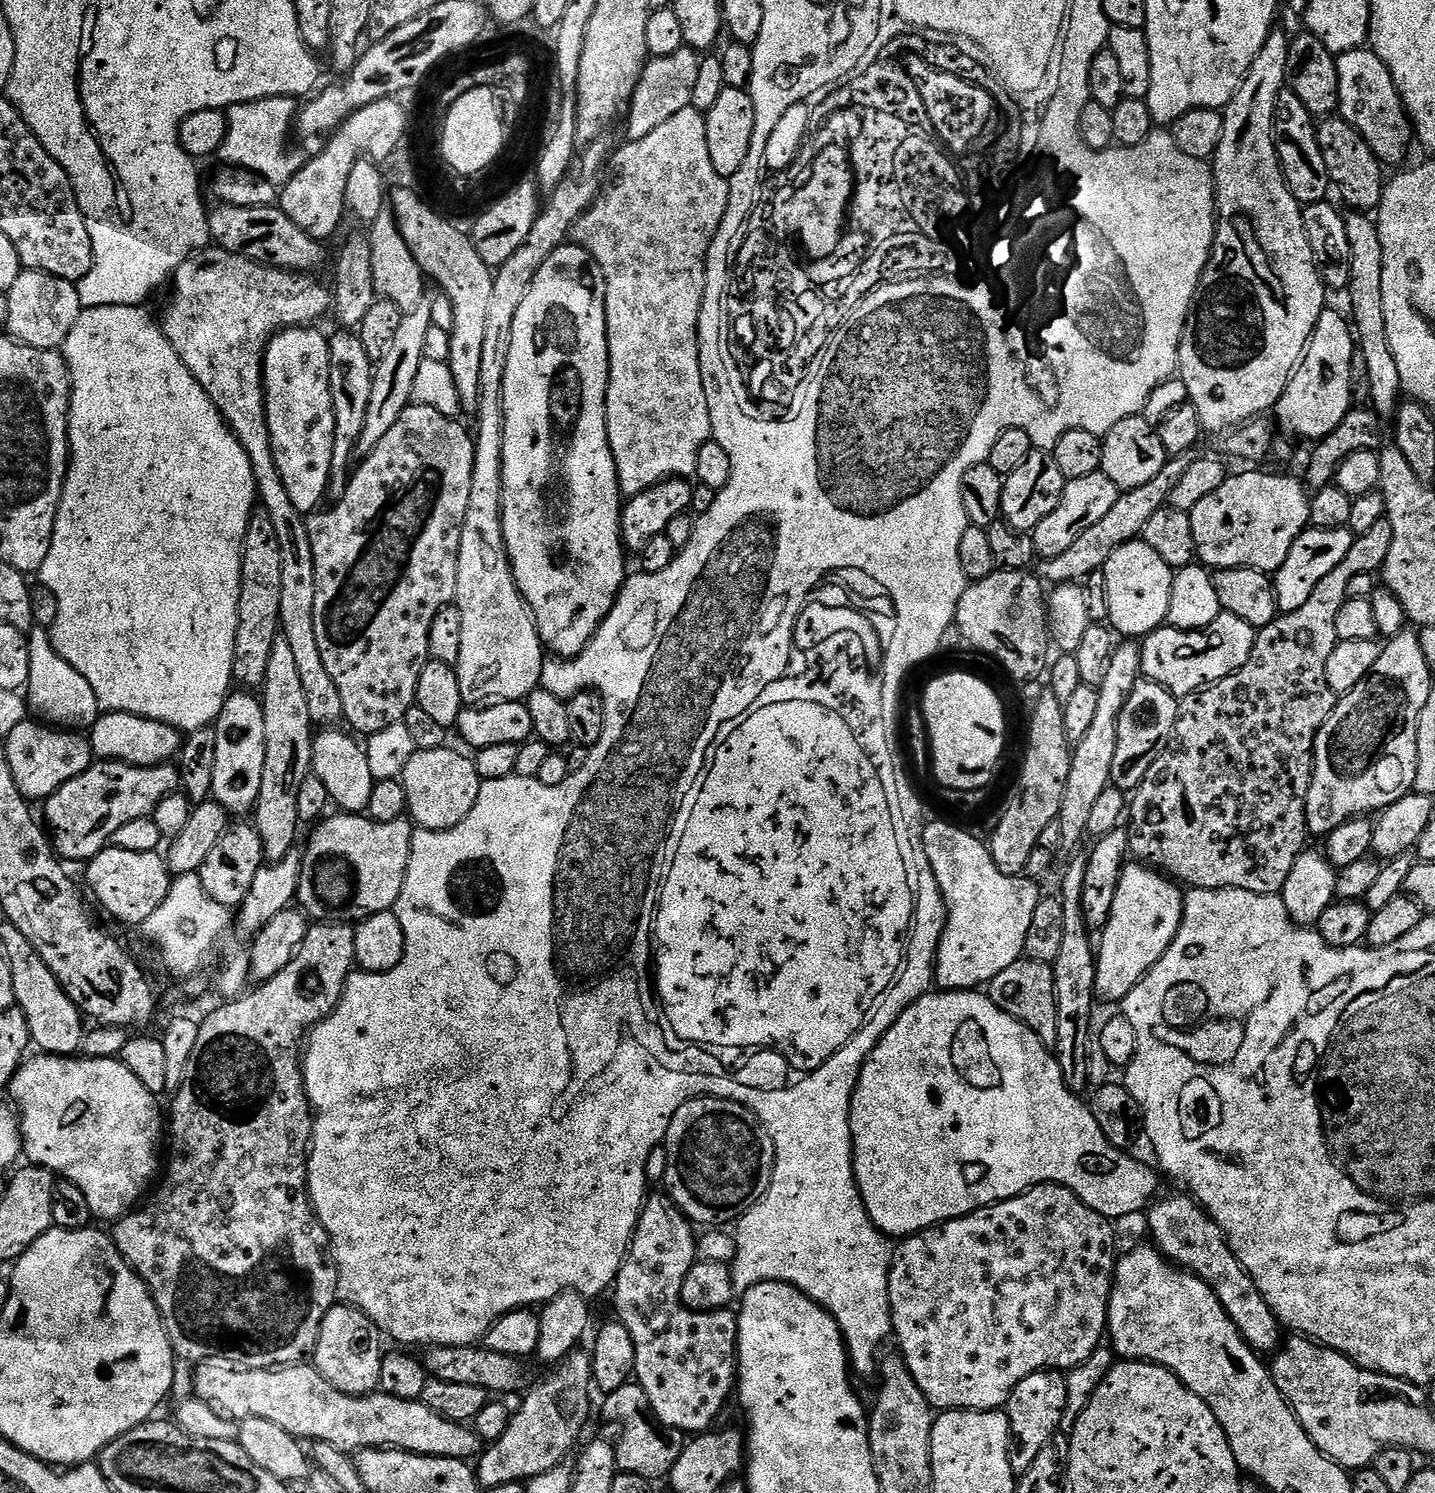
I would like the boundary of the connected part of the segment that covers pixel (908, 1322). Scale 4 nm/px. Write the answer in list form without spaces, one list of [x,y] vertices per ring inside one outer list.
[[[1041,1184],[1040,1187],[1032,1188],[1028,1192],[1021,1194],[1021,1196],[1004,1200],[1001,1204],[993,1204],[990,1208],[980,1208],[976,1212],[966,1214],[962,1218],[948,1220],[945,1224],[935,1224],[933,1228],[923,1228],[922,1231],[915,1232],[913,1236],[903,1237],[903,1239],[897,1243],[900,1244],[897,1248],[895,1245],[894,1251],[892,1252],[892,1269],[888,1275],[888,1301],[890,1302],[890,1310],[892,1311],[894,1340],[900,1343],[900,1348],[898,1348],[899,1355],[904,1357],[904,1361],[910,1370],[910,1374],[914,1378],[914,1382],[918,1382],[922,1394],[928,1399],[933,1409],[971,1410],[974,1412],[990,1412],[1003,1409],[1008,1403],[1014,1386],[1018,1386],[1018,1382],[1022,1382],[1022,1378],[1030,1378],[1030,1374],[1045,1370],[1074,1369],[1082,1362],[1086,1362],[1086,1358],[1090,1358],[1090,1354],[1094,1354],[1096,1348],[1101,1347],[1103,1340],[1100,1339],[1105,1339],[1108,1330],[1108,1299],[1112,1293],[1112,1278],[1116,1275],[1116,1261],[1118,1259],[1118,1251],[1116,1252],[1116,1232],[1112,1228],[1115,1228],[1113,1221],[1108,1220],[1102,1214],[1098,1214],[1094,1210],[1090,1210],[1090,1206],[1083,1204],[1070,1189],[1064,1188],[1061,1184]]]

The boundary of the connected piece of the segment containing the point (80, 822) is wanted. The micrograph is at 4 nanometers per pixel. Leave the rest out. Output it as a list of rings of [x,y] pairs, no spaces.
[[[100,760],[94,762],[78,778],[70,778],[70,782],[63,784],[60,789],[43,801],[43,819],[46,821],[47,831],[50,833],[52,847],[56,855],[68,860],[87,862],[95,858],[102,849],[112,844],[114,834],[126,826],[126,822],[134,822],[143,816],[151,817],[156,807],[166,797],[181,791],[180,770],[175,763],[159,764],[143,768],[133,764],[123,764],[120,760]]]

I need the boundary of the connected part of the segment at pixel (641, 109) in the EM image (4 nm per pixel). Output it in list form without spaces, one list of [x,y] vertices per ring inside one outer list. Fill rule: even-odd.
[[[687,46],[674,50],[674,54],[653,56],[642,70],[642,78],[632,95],[632,103],[628,105],[628,140],[647,138],[658,126],[664,125],[671,116],[692,107],[694,85],[698,83],[698,66],[702,56]]]

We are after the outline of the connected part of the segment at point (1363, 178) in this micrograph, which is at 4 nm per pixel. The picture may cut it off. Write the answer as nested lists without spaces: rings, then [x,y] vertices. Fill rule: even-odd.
[[[1339,114],[1321,119],[1316,126],[1316,137],[1328,176],[1337,189],[1341,188],[1340,196],[1349,204],[1347,207],[1365,214],[1375,213],[1380,207],[1386,175],[1384,176],[1385,169],[1374,150],[1370,150],[1366,138],[1362,138],[1362,134],[1358,134],[1358,130],[1354,130],[1354,126],[1350,126],[1350,122],[1346,122]]]

